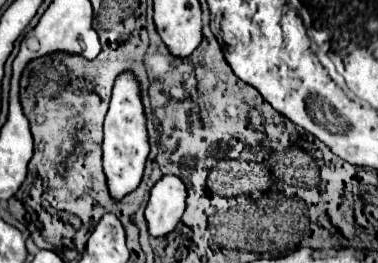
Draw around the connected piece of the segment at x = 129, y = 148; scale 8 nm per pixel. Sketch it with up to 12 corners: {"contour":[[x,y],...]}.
{"contour":[[118,76],[103,124],[112,198],[136,190],[150,152],[138,82]]}

